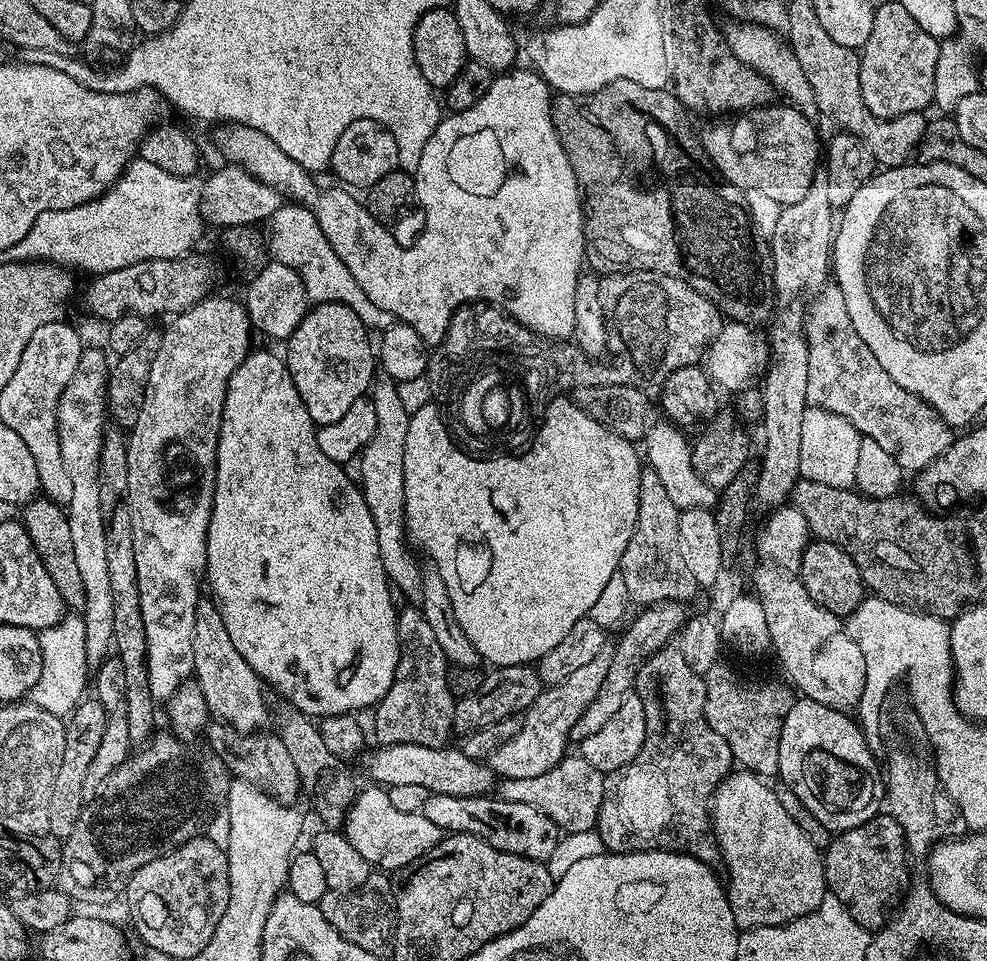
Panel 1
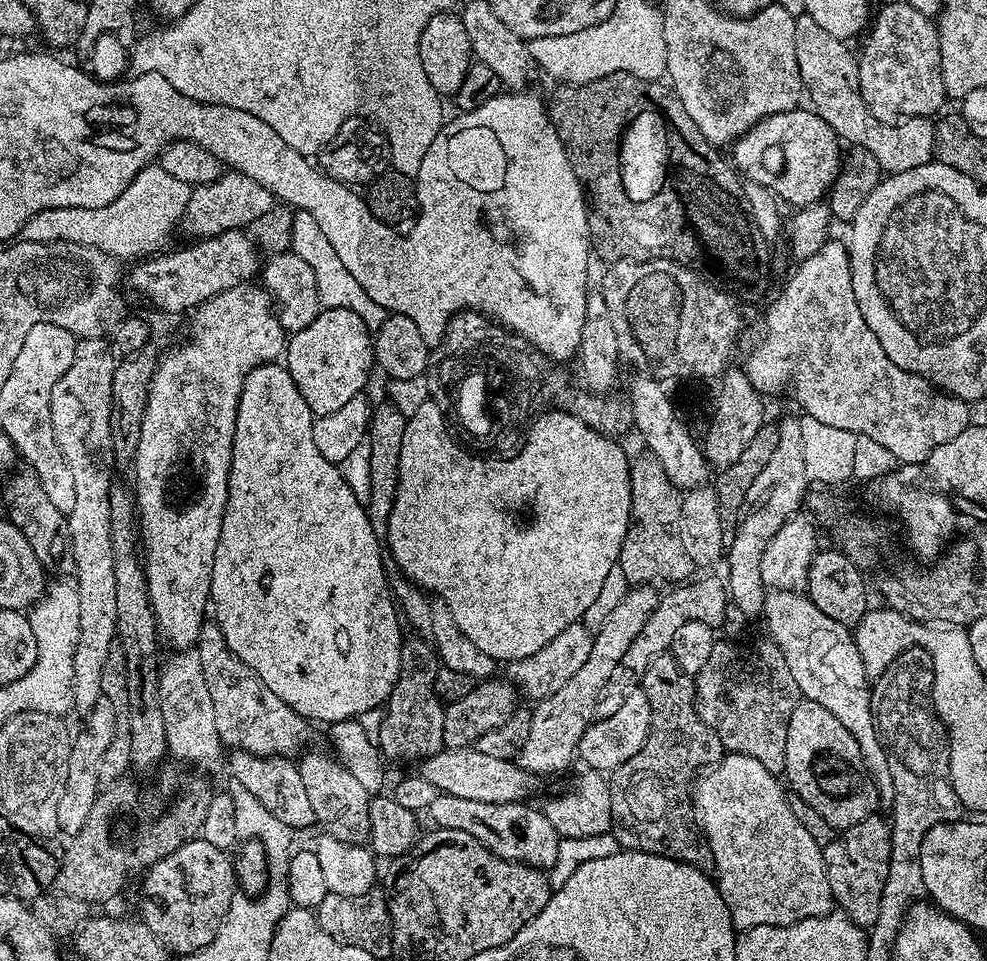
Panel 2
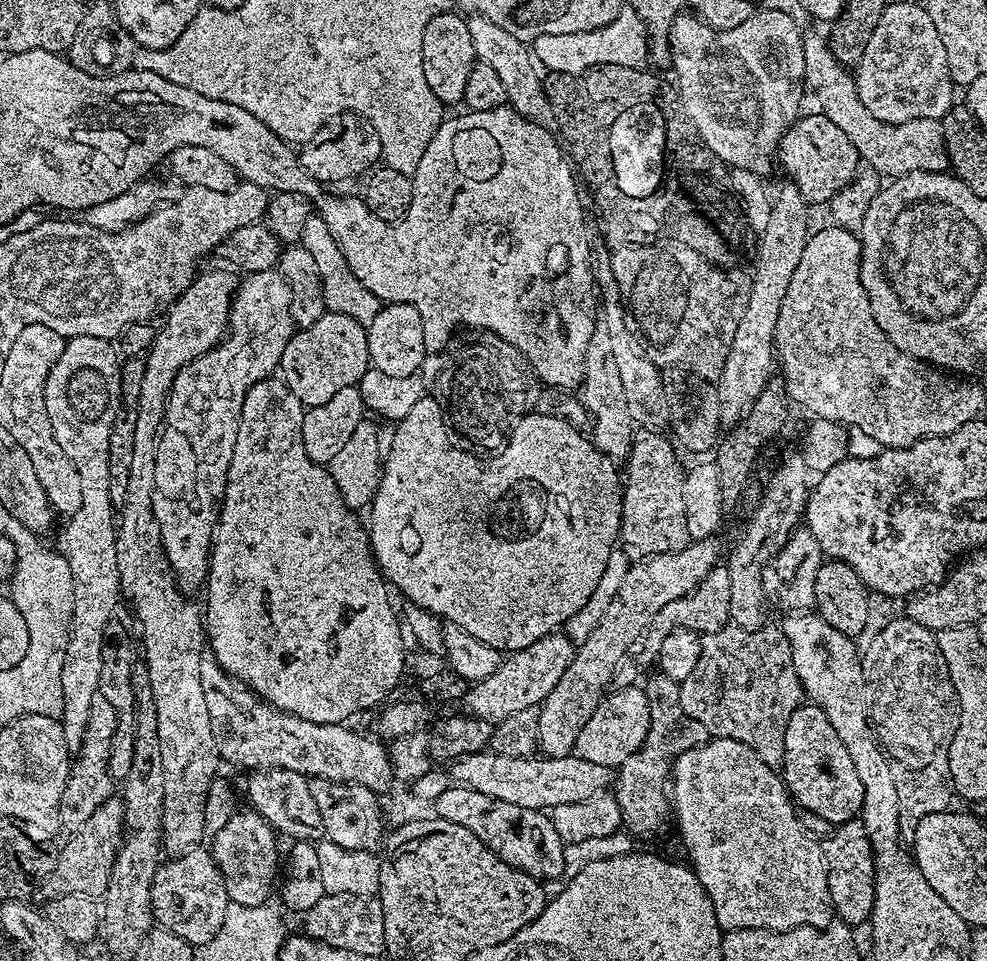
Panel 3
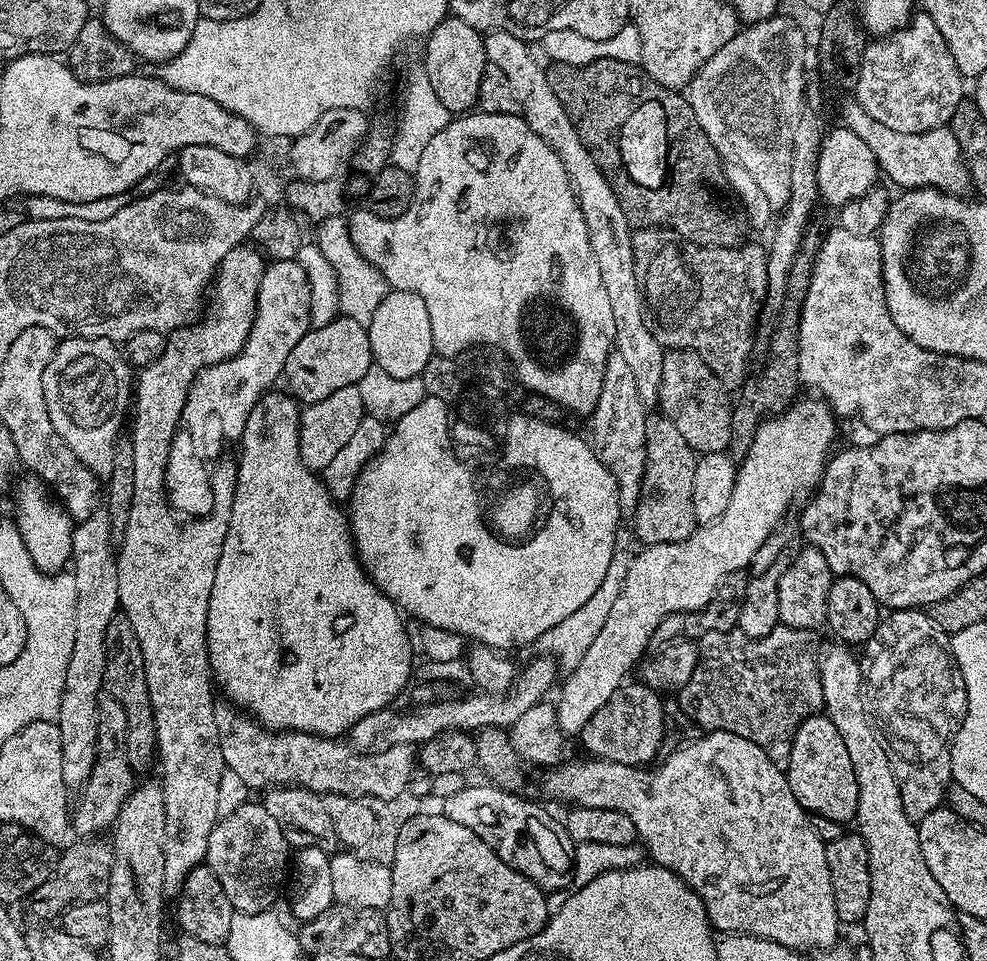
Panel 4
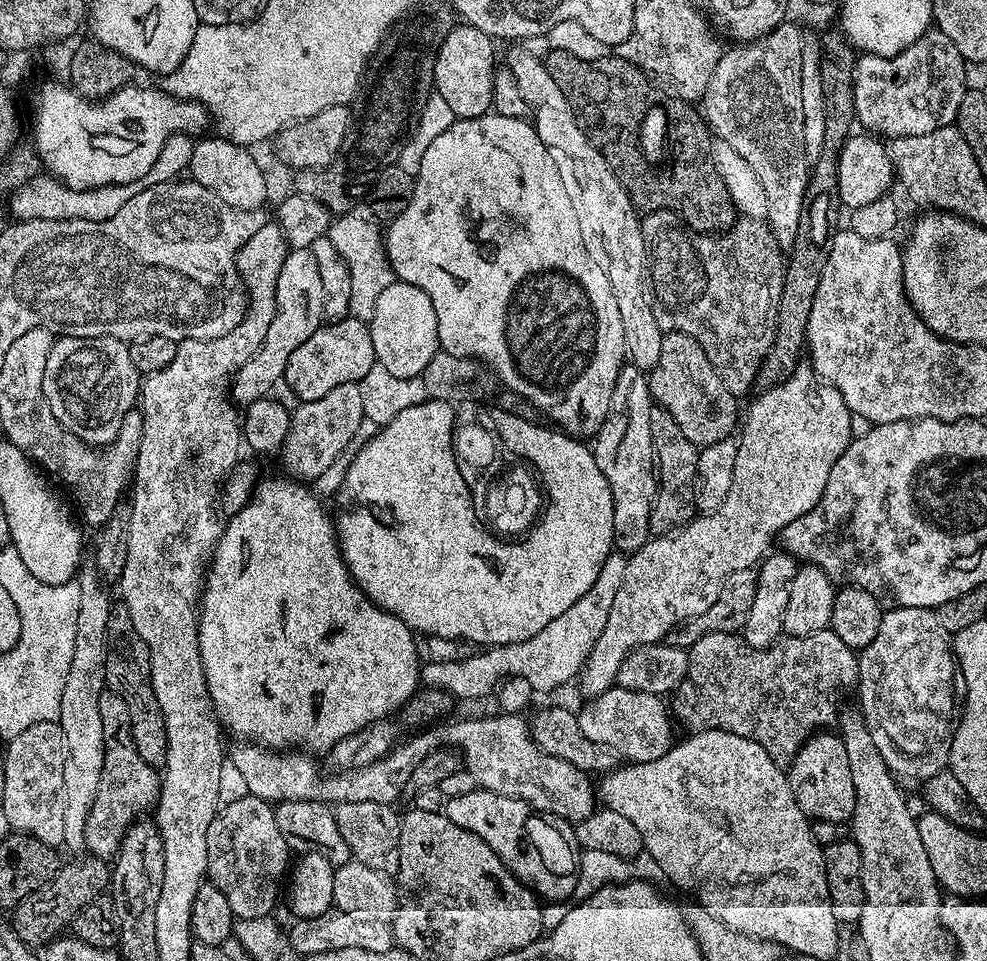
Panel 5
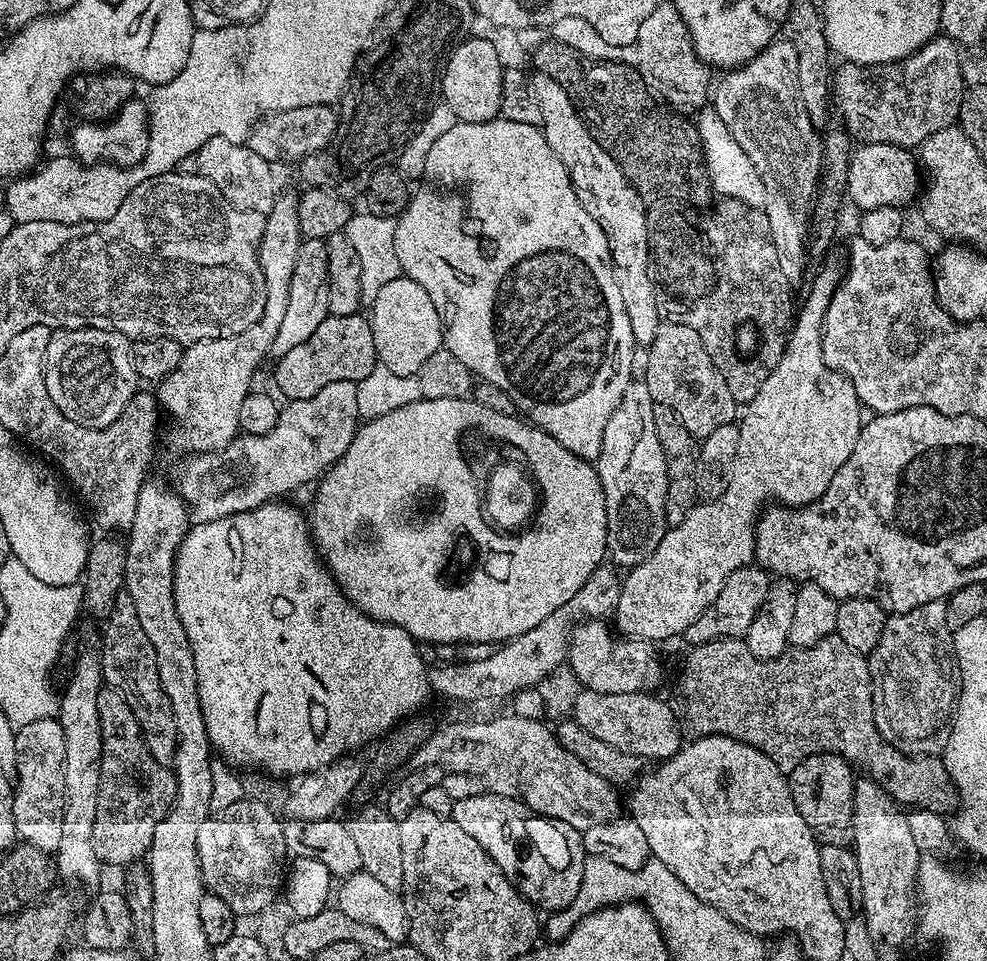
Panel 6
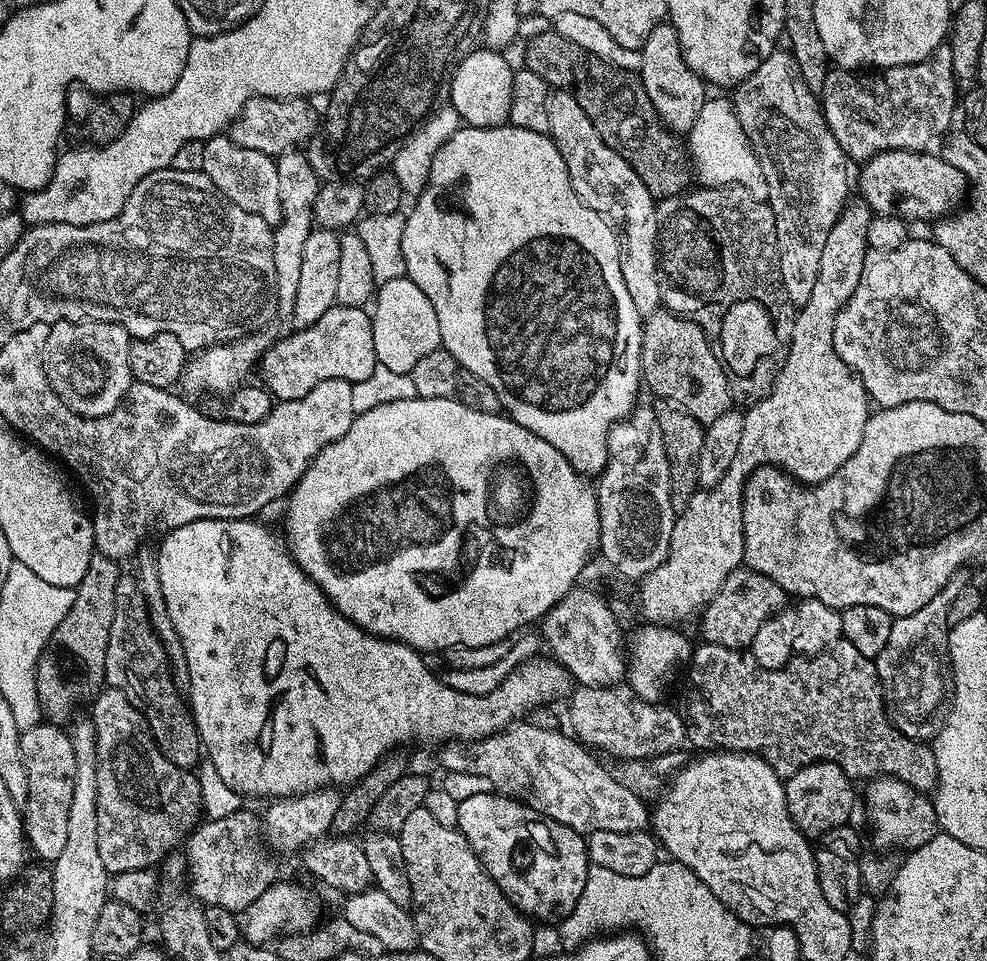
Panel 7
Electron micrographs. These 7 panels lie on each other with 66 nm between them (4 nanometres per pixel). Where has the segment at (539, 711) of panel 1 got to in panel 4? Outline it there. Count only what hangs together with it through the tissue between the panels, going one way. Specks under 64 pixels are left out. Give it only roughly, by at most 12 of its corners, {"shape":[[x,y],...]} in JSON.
{"shape":[[797,399],[760,422],[730,506],[631,557],[559,685],[579,734],[675,612],[745,571],[824,476],[838,417]]}

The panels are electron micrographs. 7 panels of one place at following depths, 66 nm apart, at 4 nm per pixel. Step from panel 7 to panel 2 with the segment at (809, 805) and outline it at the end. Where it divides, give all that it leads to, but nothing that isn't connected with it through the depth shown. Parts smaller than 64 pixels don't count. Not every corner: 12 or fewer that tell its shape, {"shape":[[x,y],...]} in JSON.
{"shape":[[801,699],[787,787],[837,830],[880,804],[854,734]]}

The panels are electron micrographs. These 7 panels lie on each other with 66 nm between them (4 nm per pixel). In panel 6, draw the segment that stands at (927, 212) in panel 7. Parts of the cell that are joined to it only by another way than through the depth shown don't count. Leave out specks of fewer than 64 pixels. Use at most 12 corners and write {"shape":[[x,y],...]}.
{"shape":[[860,144],[847,199],[869,212],[917,199],[922,168],[907,148]]}

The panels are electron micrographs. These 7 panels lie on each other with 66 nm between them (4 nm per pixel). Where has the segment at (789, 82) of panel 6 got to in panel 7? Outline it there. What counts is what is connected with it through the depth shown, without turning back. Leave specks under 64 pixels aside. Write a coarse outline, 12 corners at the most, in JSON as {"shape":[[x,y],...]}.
{"shape":[[791,51],[732,94],[784,292],[810,302],[850,161]]}

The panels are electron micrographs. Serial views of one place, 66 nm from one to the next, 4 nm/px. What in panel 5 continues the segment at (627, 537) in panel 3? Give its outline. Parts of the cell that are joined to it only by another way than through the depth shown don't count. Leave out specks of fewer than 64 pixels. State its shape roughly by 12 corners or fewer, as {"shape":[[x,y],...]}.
{"shape":[[650,410],[656,497],[650,526],[675,534],[698,512],[697,446]]}

